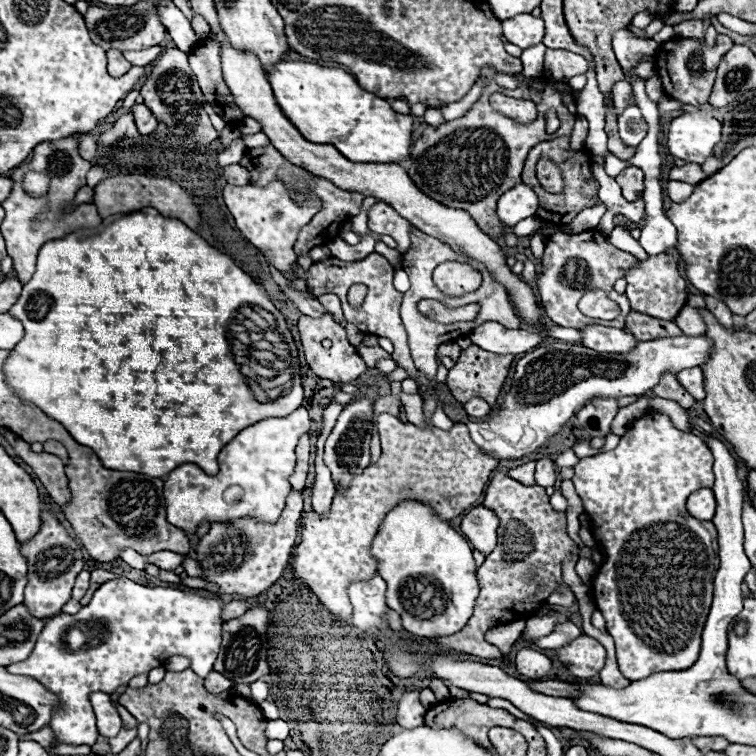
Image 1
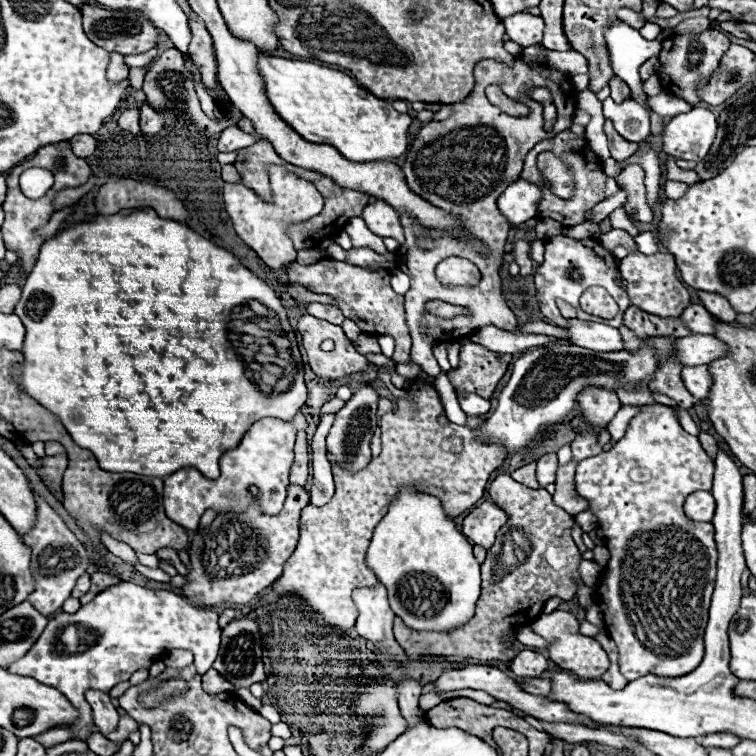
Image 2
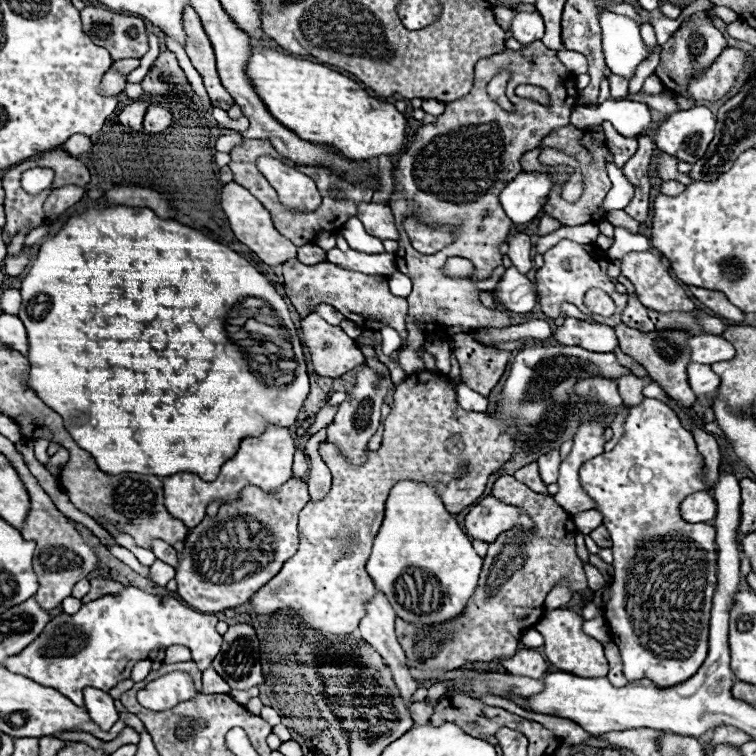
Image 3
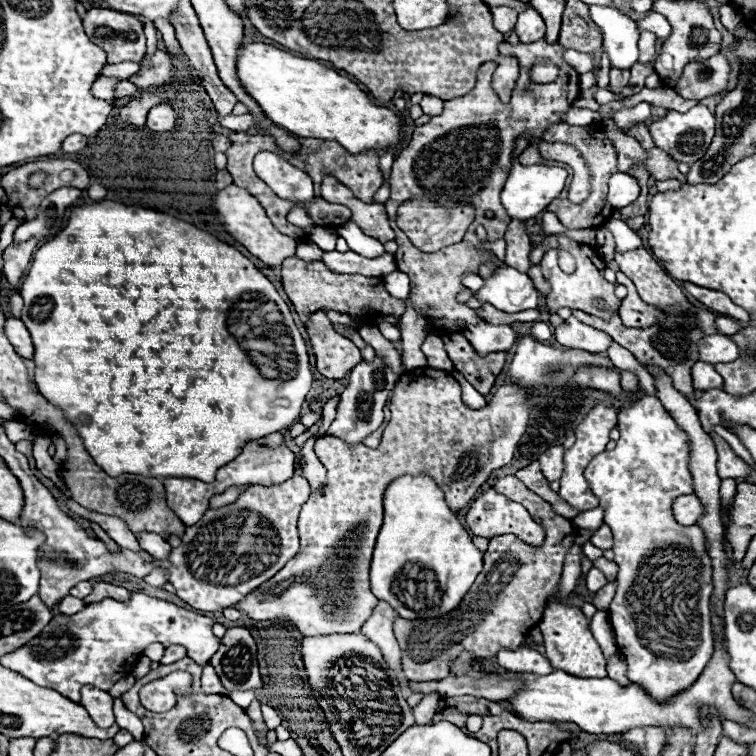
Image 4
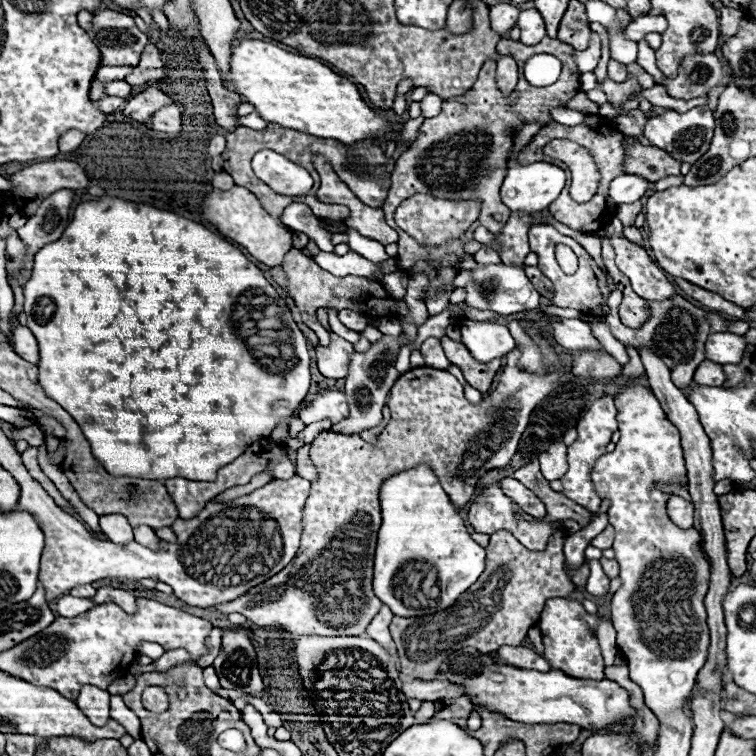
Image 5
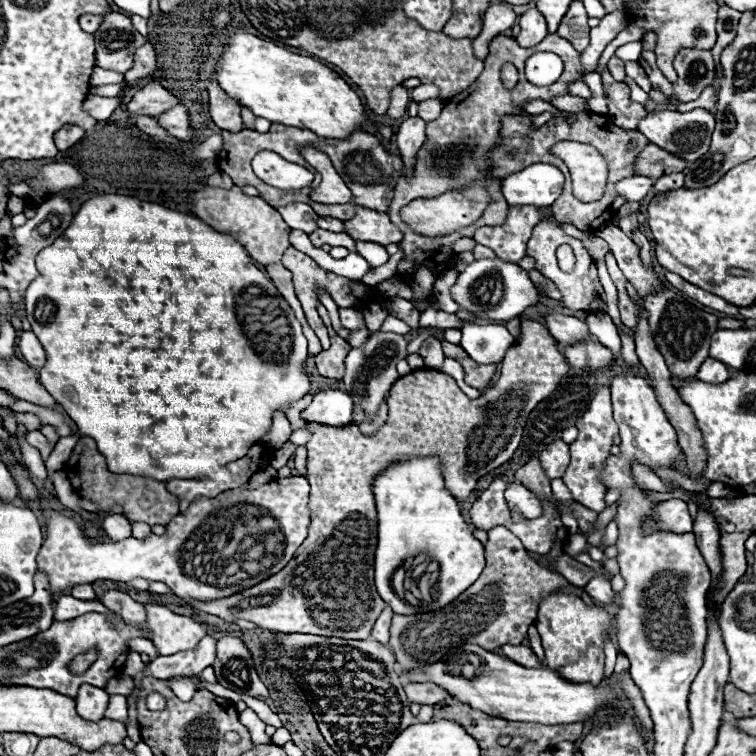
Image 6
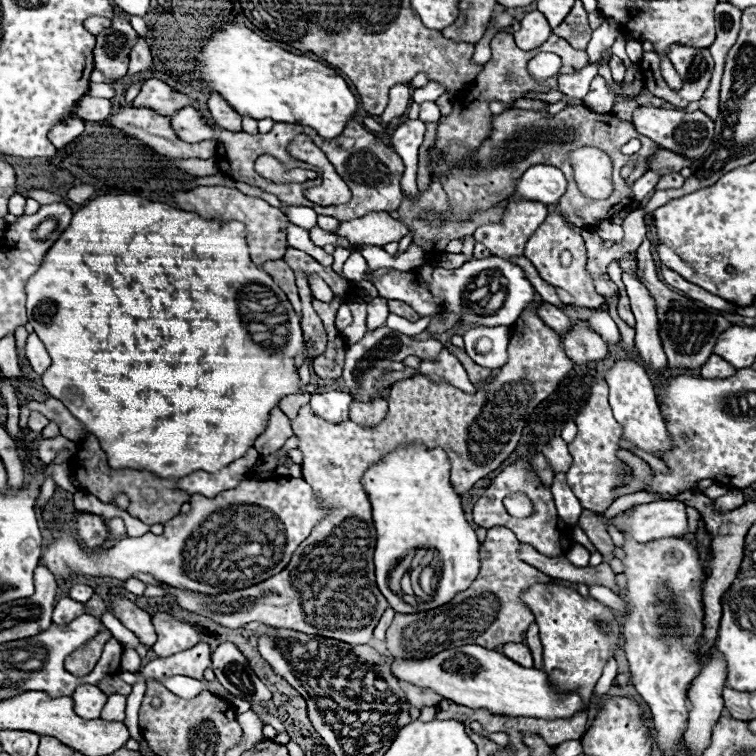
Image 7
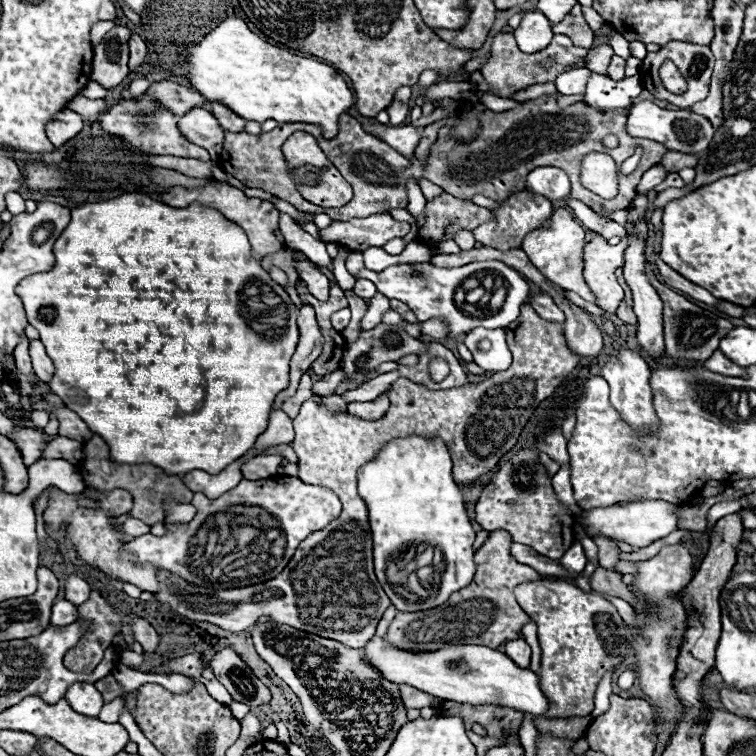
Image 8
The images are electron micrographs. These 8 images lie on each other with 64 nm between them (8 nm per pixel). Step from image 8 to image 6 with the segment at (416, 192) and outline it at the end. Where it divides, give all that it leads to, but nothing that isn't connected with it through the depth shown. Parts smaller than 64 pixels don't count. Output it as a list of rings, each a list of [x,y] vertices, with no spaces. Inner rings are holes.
[[[408,118],[408,120],[404,120],[400,124],[398,148],[402,152],[402,160],[406,162],[408,168],[414,164],[416,152],[422,146],[422,140],[426,138],[424,136],[424,128],[426,128],[426,122],[422,118]]]

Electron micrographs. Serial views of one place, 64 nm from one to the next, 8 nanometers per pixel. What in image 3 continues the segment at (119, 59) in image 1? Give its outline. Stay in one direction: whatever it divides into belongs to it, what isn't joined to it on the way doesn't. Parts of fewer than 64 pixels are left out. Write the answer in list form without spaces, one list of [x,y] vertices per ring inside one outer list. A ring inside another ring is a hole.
[[[110,70],[110,72],[106,72],[104,78],[102,78],[102,90],[104,90],[106,94],[122,92],[124,86],[126,86],[126,74],[122,74],[122,72]]]

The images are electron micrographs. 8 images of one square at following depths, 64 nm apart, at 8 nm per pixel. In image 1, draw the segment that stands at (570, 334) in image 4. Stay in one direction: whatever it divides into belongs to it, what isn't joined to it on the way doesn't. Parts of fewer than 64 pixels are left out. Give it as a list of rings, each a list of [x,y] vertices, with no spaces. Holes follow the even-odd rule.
[[[588,326],[582,328],[582,346],[592,348],[596,352],[612,352],[612,354],[622,354],[622,352],[632,352],[638,344],[638,340],[624,330],[618,328],[606,328],[606,326]]]

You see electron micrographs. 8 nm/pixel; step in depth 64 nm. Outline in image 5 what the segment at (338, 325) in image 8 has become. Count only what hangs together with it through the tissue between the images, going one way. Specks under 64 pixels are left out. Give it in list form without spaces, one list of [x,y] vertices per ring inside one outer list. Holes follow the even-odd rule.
[[[338,312],[338,318],[344,326],[348,326],[350,330],[356,330],[356,332],[362,332],[366,328],[366,318],[358,312]]]

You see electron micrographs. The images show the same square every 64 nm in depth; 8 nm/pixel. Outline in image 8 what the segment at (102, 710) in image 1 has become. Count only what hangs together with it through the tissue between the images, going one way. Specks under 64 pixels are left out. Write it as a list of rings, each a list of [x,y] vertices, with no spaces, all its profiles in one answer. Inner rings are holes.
[[[84,682],[72,684],[66,692],[66,700],[78,714],[90,718],[96,718],[100,714],[100,708],[104,706],[102,694],[94,688],[94,684],[84,684]]]

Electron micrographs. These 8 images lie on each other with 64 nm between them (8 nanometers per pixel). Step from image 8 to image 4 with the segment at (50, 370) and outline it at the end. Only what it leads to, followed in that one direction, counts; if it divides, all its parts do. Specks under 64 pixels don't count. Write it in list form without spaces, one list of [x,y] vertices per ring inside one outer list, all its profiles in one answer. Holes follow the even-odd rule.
[[[8,316],[8,318],[4,320],[4,334],[8,336],[10,344],[14,346],[14,350],[16,350],[20,356],[24,356],[24,358],[32,358],[32,354],[34,354],[34,346],[32,346],[30,334],[28,334],[26,326],[22,324],[22,320]]]

